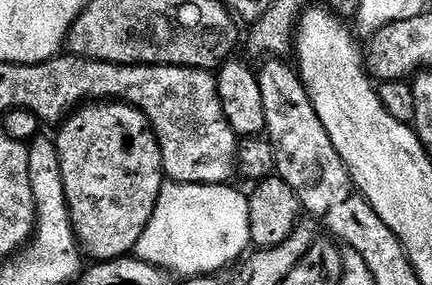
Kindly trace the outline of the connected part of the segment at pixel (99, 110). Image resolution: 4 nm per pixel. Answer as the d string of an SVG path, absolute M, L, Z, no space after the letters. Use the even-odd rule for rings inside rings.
M96 100L73 109L59 123L58 129L60 131L54 134L54 162L60 168L68 217L72 219L72 231L76 233L81 251L96 262L109 262L131 255L166 181L160 145L147 116L137 106L129 106L127 102Z

